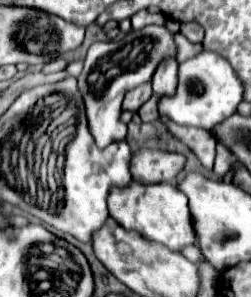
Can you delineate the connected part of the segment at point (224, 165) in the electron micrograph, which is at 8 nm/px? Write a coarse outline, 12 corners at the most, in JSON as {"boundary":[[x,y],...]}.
{"boundary":[[216,146],[214,174],[224,176],[234,162],[226,146]]}

